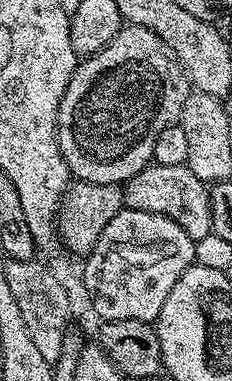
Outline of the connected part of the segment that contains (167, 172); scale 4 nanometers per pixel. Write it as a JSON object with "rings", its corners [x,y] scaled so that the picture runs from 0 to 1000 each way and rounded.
{"rings":[[[659,428],[621,449],[569,459],[526,496],[526,525],[539,546],[586,554],[655,554],[672,564],[707,564],[741,575],[741,585],[776,585],[793,606],[836,635],[914,609],[914,554],[905,551],[905,499],[892,478],[845,470],[828,449],[797,433],[707,438]]]}

